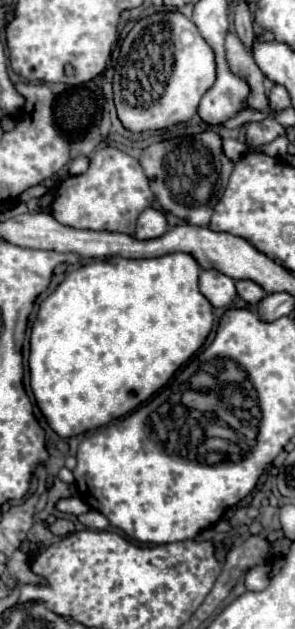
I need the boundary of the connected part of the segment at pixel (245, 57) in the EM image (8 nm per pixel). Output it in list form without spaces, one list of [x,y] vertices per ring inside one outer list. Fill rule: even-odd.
[[[236,33],[226,35],[226,61],[228,67],[234,75],[242,77],[250,85],[250,97],[248,97],[248,107],[250,109],[268,109],[268,99],[264,95],[264,75],[260,67],[256,65],[252,53],[244,47],[244,43],[238,39]]]

